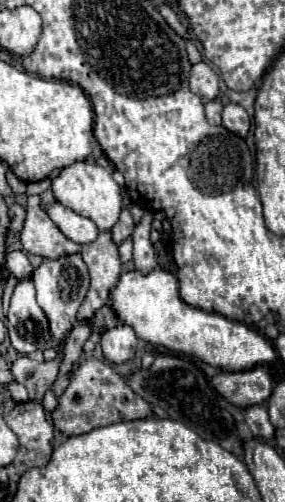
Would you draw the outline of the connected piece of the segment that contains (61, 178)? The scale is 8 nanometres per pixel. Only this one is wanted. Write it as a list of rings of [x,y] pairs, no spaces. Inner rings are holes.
[[[83,160],[83,162],[73,162],[73,164],[65,166],[61,170],[61,174],[51,180],[51,190],[53,190],[53,196],[57,202],[71,208],[79,216],[91,218],[99,230],[111,230],[113,224],[119,220],[119,212],[123,206],[119,186],[111,178],[111,174],[99,164]]]

